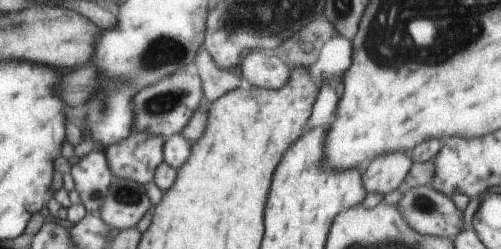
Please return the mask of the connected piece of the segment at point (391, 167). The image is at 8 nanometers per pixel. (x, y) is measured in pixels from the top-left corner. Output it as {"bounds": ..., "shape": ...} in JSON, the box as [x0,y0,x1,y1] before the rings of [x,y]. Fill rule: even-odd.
{"bounds":[363,153,413,195],"shape":[[[385,153],[364,167],[363,183],[367,192],[376,191],[384,195],[404,186],[404,179],[412,168],[413,161],[403,153]]]}

